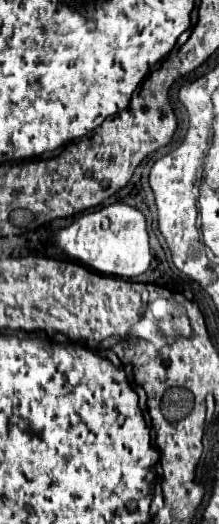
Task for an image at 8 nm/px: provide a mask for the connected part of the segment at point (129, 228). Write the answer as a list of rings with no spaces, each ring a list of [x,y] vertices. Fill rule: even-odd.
[[[112,203],[102,207],[100,211],[92,211],[74,219],[72,225],[60,229],[54,235],[54,243],[84,265],[104,275],[116,275],[126,279],[142,275],[150,267],[152,259],[146,217],[142,211],[126,203]]]

